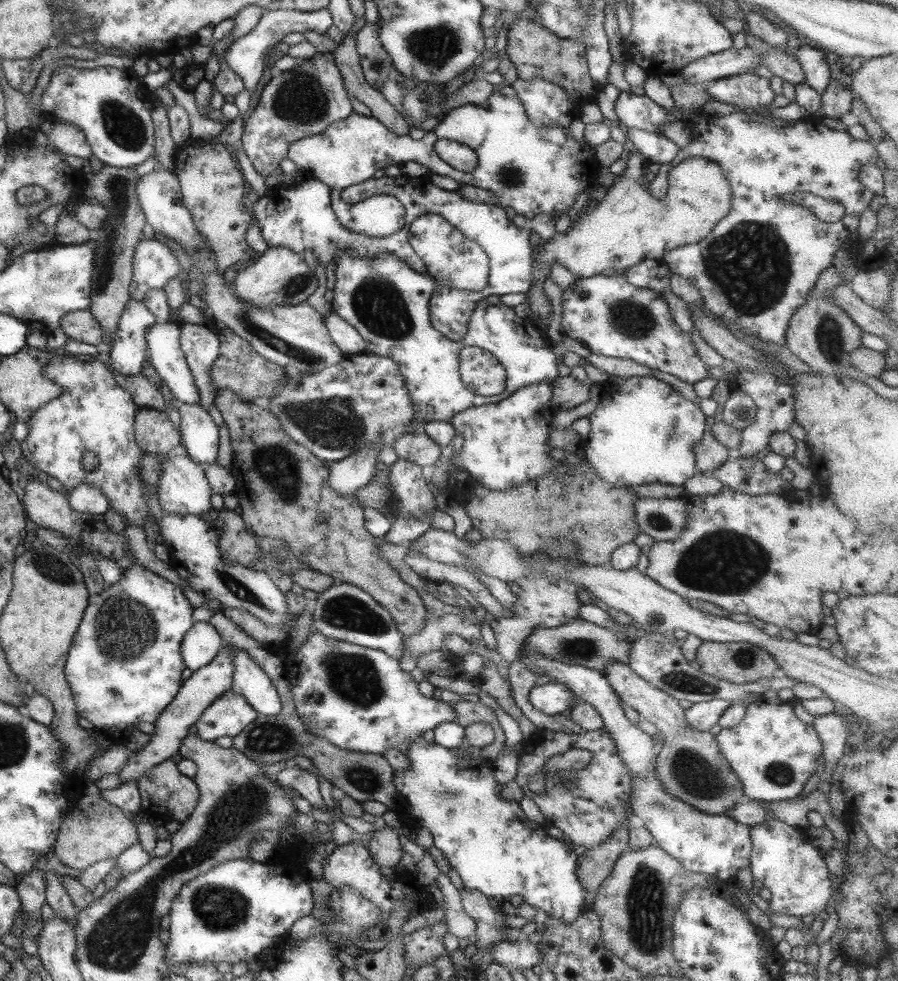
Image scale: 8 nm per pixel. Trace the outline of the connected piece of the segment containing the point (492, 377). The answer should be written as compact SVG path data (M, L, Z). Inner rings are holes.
M476 346L459 350L458 371L463 386L473 394L488 397L505 388L504 368L491 353Z

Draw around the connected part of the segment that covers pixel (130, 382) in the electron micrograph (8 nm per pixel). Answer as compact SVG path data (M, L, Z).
M111 370L115 376L115 382L129 394L133 404L147 406L158 412L165 412L165 400L163 394L159 392L155 385L151 385L149 379L141 372L136 375L122 375L115 370Z

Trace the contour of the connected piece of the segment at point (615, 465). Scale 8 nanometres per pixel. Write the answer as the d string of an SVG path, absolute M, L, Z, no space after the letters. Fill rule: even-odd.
M651 375L623 378L619 383L606 382L602 386L593 412L586 416L590 427L579 453L595 469L596 475L616 487L635 487L649 482L683 486L696 472L694 448L707 430L706 416L701 413L698 402L686 400L673 391L671 385Z

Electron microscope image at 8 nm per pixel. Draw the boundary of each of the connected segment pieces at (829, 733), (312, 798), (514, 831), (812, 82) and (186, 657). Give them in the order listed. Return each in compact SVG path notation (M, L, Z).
M837 713L814 716L812 725L822 744L824 768L821 772L815 773L807 778L807 782L803 785L803 790L798 794L802 796L811 792L816 784L819 784L822 780L828 783L832 782L832 770L834 770L837 761L847 750L846 740L850 733L848 724Z
M289 764L277 773L276 782L280 786L287 786L298 792L301 798L305 798L309 802L312 810L317 809L320 812L329 812L321 800L317 777L313 773L301 769L297 765Z
M422 737L413 738L413 740L402 750L403 756L407 759L408 767L404 771L393 771L392 774L392 785L395 788L396 797L399 802L395 809L401 811L397 814L400 822L402 822L403 829L406 832L417 830L419 827L426 828L431 834L432 845L441 850L441 854L447 862L448 868L455 870L457 876L462 880L462 886L467 890L476 890L481 894L484 894L487 898L498 898L499 902L505 900L505 898L511 898L511 896L521 896L522 902L525 902L527 906L531 906L533 910L541 910L545 912L546 916L550 916L555 920L569 924L573 922L581 913L581 905L584 897L583 887L580 882L576 879L575 869L577 864L577 855L573 851L571 844L564 840L560 841L549 837L541 828L535 823L527 821L521 811L518 802L506 799L502 795L502 785L500 785L491 772L489 764L482 761L475 761L473 759L460 759L457 756L451 754L449 749L443 748L438 744L426 742Z
M803 44L797 50L793 50L792 57L801 67L801 72L805 74L805 84L821 95L830 82L829 68L823 50Z
M194 622L182 638L181 660L183 660L183 666L191 672L199 670L204 664L209 664L224 645L225 642L211 623Z

